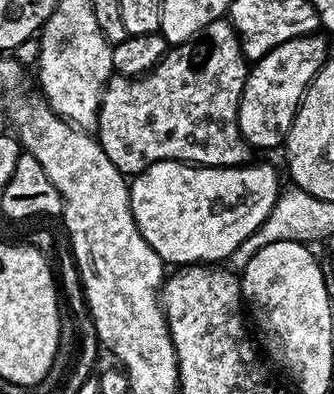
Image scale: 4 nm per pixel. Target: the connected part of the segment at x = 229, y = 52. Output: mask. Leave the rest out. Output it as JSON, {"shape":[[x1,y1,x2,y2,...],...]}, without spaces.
{"shape":[[221,18,210,22,199,34,186,41,185,44,178,44,169,47,168,53,142,76,118,76,113,75,104,92,100,95,100,111,96,114,96,127,94,136,107,158,114,162,114,166,128,178,136,176,144,171,150,164,156,164,160,160,179,160,185,164,195,164,206,168,239,168,241,164,247,164,253,159,254,149,246,142,244,135,240,133,238,126,238,110,240,109,240,99,242,90,246,86,246,78,250,71,250,62,244,56,244,51,240,49,240,39,236,37,236,32,227,19]]}

